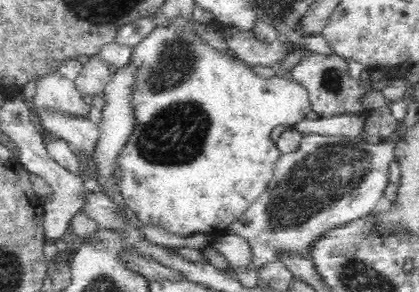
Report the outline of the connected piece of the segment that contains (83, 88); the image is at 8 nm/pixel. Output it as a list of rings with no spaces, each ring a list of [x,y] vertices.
[[[100,54],[91,56],[85,64],[79,76],[74,80],[77,89],[83,96],[97,96],[103,92],[112,77],[111,66],[107,65]]]

